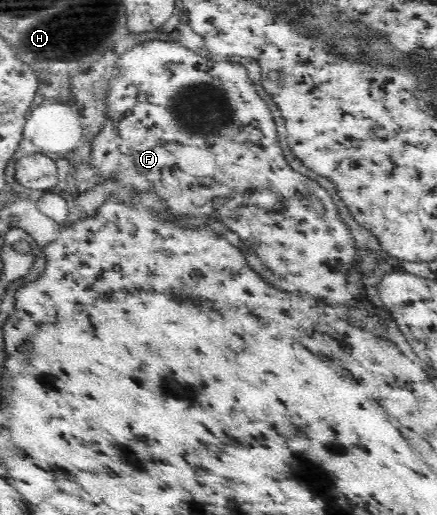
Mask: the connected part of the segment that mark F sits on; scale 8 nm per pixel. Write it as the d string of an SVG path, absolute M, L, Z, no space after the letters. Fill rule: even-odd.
M161 40L145 41L141 46L134 46L115 65L121 73L109 88L109 120L93 140L91 152L93 166L99 170L99 176L123 182L139 192L153 190L157 196L165 198L165 204L177 218L181 214L215 214L217 220L227 220L227 228L237 232L243 240L249 240L247 236L257 230L263 242L263 262L273 272L279 272L279 276L293 282L297 288L309 290L313 298L329 300L329 304L345 302L345 276L355 264L355 240L341 222L337 206L331 202L327 190L289 168L283 160L275 120L271 118L267 104L259 98L247 70L239 64L203 58L185 50L179 42ZM275 188L277 214L255 212L255 208L263 208L263 196L259 192Z

